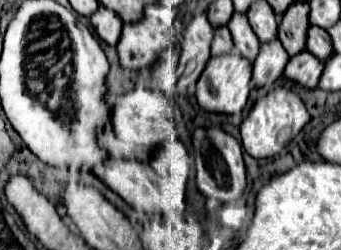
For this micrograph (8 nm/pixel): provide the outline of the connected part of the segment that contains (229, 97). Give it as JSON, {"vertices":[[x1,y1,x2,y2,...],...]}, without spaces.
{"vertices":[[233,54,233,56,217,56,211,58,205,72,201,74,201,80,197,82,197,102,201,108,205,108,207,112,215,112,215,114,235,114,235,112,243,112,243,108,247,106,249,100,249,86,251,82,251,66,247,64,247,60,241,60,241,56]]}

